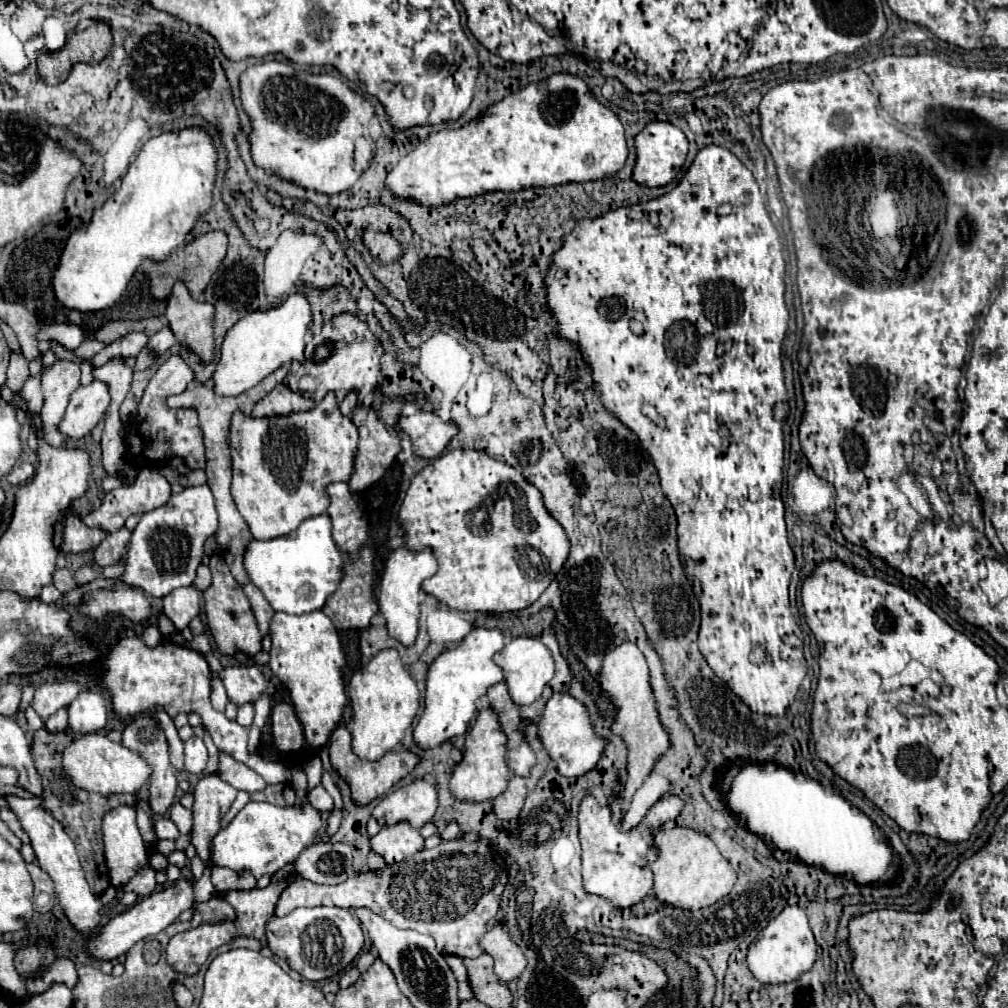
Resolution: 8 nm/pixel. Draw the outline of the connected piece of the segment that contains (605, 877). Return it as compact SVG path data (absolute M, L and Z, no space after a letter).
M585 796L579 806L579 838L583 848L583 888L589 894L597 894L607 898L617 908L631 908L639 904L649 890L653 888L653 876L649 870L643 870L645 864L655 860L657 852L653 846L653 836L667 820L675 820L681 812L684 802L677 796L661 798L645 816L645 820L629 830L623 832L621 826L615 822L611 810L601 806L593 796Z

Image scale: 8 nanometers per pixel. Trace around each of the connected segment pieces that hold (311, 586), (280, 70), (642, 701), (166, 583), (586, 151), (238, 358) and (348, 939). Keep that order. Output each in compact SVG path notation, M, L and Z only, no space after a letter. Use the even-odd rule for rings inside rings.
M325 514L305 520L287 536L251 540L243 556L243 566L249 580L263 592L271 608L287 614L321 610L327 596L337 590L343 578L341 552L331 538L331 520Z
M263 62L249 66L239 76L241 106L251 120L251 158L255 166L269 170L271 174L289 180L305 190L315 190L321 194L339 194L351 188L373 158L375 142L367 132L367 122L373 118L375 110L371 102L357 96L347 88L345 82L331 74L309 74L297 70L293 64L285 62Z
M623 642L605 656L599 674L599 684L615 706L615 722L611 726L611 732L621 736L627 744L627 788L621 794L621 812L625 812L631 804L633 792L651 774L655 760L669 748L669 736L657 718L657 708L649 686L649 668L641 650L635 644Z
M207 484L195 486L195 488L185 488L183 492L171 496L165 506L155 508L155 512L145 512L129 540L125 572L119 578L99 578L89 584L77 586L62 596L63 605L68 606L71 615L70 624L73 630L81 636L91 636L91 631L88 628L91 621L77 612L78 602L89 592L95 592L101 588L111 588L111 586L123 582L123 584L141 588L155 598L163 598L175 588L191 586L193 578L195 578L195 570L203 558L203 544L209 536L215 534L215 528L217 528L215 500L213 500Z
M553 74L543 82L535 82L529 84L527 88L505 96L501 102L493 104L491 108L485 110L485 114L479 120L471 120L467 126L461 126L459 130L441 130L441 132L433 132L429 134L413 152L409 152L407 156L403 156L397 166L387 174L385 186L387 190L397 196L397 198L405 198L405 200L415 200L423 206L443 206L443 204L451 204L459 198L471 198L471 196L479 196L479 194L487 194L487 192L515 192L515 190L523 190L523 188L549 188L549 186L559 186L559 184L569 184L569 182L591 182L591 180L601 180L605 176L611 176L615 172L619 172L623 168L627 160L627 144L625 144L625 134L623 134L623 126L619 122L619 118L605 108L603 104L599 104L593 94L589 92L587 84L571 74Z
M291 294L281 306L267 312L243 316L239 324L227 330L221 344L221 358L213 372L213 392L217 396L239 396L257 386L271 372L293 360L303 362L305 336L309 332L311 308L305 296Z
M327 906L297 908L283 918L271 916L265 934L271 952L277 958L285 960L289 968L297 970L303 978L311 982L339 976L353 962L353 958L359 954L359 950L365 944L359 920L345 908L327 908ZM325 918L333 924L335 928L333 934L325 934Z

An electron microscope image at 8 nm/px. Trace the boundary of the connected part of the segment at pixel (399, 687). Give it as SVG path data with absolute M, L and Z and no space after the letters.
M395 648L381 650L369 664L351 676L347 694L353 706L353 728L351 746L361 760L375 762L391 752L401 740L405 730L411 726L419 710L419 690L415 680L407 674L401 656Z

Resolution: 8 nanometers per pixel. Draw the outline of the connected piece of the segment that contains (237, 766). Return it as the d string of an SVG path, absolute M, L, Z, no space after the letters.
M219 752L219 768L215 770L215 774L227 784L231 784L233 788L245 790L245 792L257 792L267 786L265 780L255 770L251 770L243 762L237 762L225 752Z

